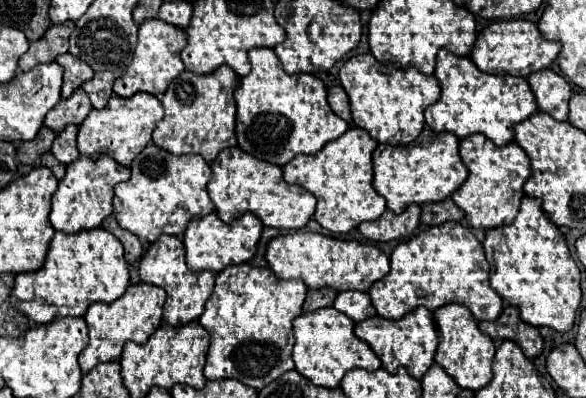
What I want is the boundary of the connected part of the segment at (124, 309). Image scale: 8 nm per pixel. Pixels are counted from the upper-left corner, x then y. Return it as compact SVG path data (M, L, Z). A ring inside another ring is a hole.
M151 284L129 286L127 292L111 304L103 304L103 302L91 304L85 314L85 322L89 328L89 344L79 356L79 366L83 374L91 372L101 362L119 360L125 342L129 340L137 344L147 342L147 338L161 326L163 304L165 304L165 292L159 286L151 286Z

